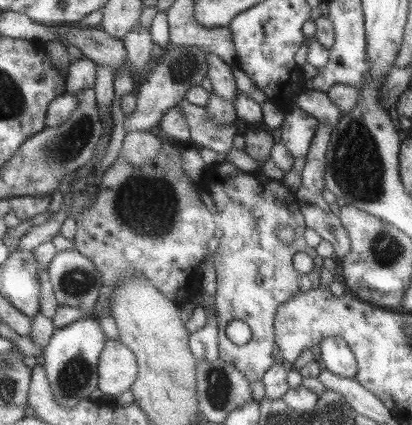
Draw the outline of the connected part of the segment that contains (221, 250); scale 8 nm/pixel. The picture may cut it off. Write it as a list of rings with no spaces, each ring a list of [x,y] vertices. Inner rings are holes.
[[[247,127],[243,136],[242,150],[255,161],[254,172],[243,172],[223,161],[206,168],[197,186],[211,196],[216,211],[218,245],[212,255],[212,263],[216,275],[214,309],[218,357],[245,376],[251,387],[251,397],[260,402],[265,395],[262,383],[265,371],[283,361],[274,340],[276,309],[295,296],[319,286],[322,257],[305,242],[306,225],[294,193],[281,180],[269,179],[261,170],[265,159],[269,159],[273,137],[258,127]],[[281,224],[288,225],[294,231],[295,237],[290,243],[281,243],[274,234],[274,229]],[[297,251],[307,253],[314,263],[307,274],[293,269],[291,257]],[[231,319],[244,321],[249,326],[251,339],[245,345],[238,346],[227,339],[225,327]]]

